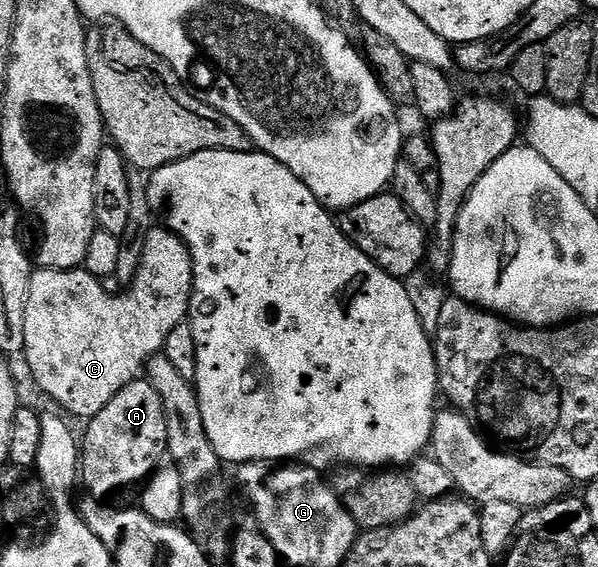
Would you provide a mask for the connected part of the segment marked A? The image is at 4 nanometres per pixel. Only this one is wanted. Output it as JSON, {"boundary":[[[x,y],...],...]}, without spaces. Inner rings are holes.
{"boundary":[[[147,380],[128,382],[112,400],[93,418],[88,419],[85,439],[79,442],[79,482],[89,489],[88,493],[98,500],[109,500],[112,494],[128,486],[144,483],[156,469],[157,461],[165,446],[165,409],[159,394]]]}

